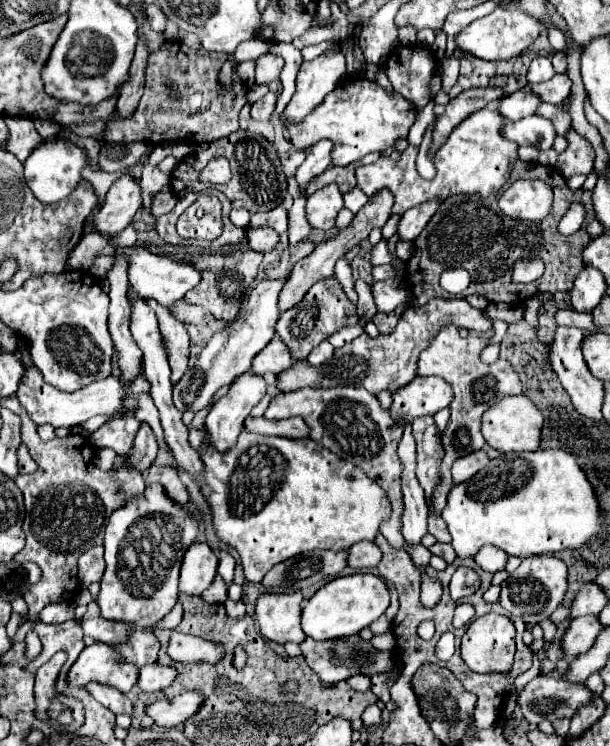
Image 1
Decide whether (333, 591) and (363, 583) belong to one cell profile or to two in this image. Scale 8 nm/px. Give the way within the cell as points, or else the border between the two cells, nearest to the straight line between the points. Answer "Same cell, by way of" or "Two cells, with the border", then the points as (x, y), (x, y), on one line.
Same cell, by way of (348, 584)

